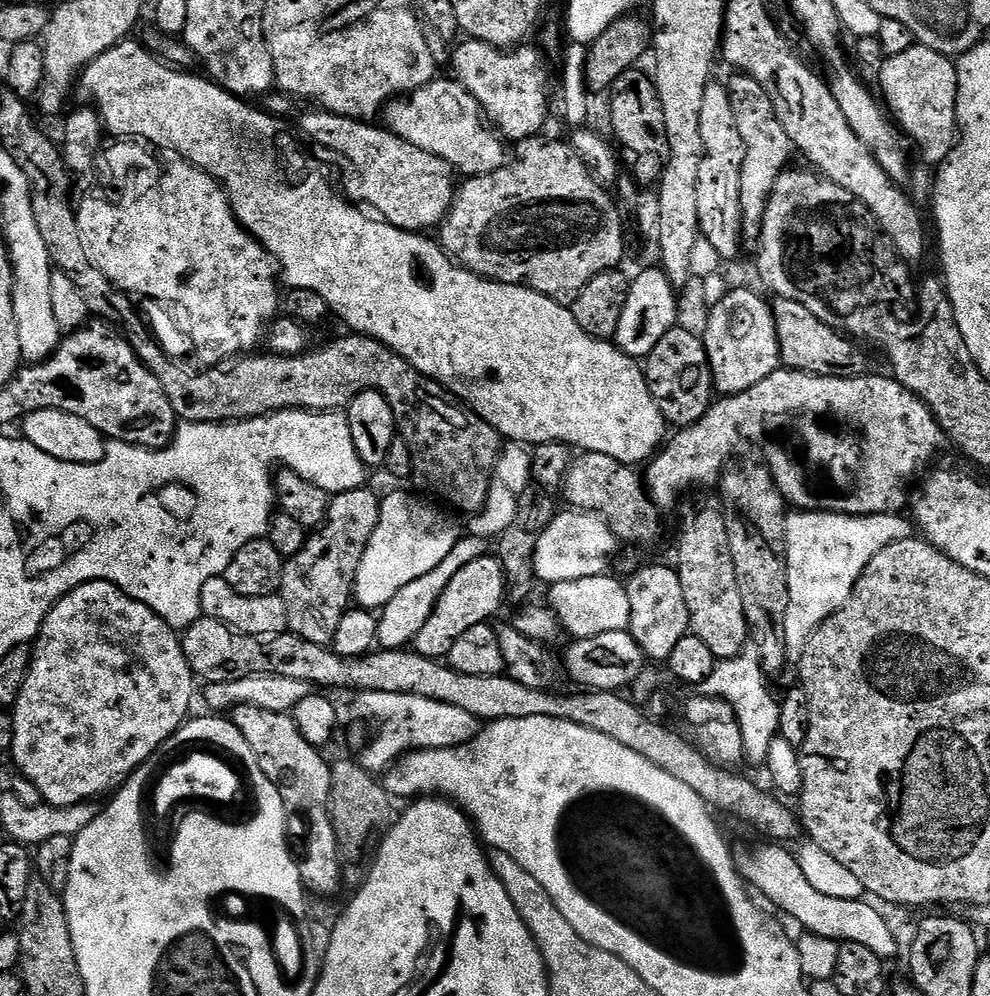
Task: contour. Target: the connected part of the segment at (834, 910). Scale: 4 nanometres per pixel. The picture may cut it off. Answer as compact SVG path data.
M766 842L752 854L746 848L735 847L733 860L741 879L755 888L776 907L794 918L807 933L830 938L839 943L858 942L869 947L874 954L888 962L898 952L898 942L883 914L865 899L842 899L827 897L819 893L806 879L806 874L798 866L795 855L788 852L785 845Z

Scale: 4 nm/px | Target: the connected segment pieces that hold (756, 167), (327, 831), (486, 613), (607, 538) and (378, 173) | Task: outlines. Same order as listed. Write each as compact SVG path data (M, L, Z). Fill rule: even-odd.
M736 74L733 77L732 81L727 81L726 87L730 96L730 110L734 110L734 122L744 143L740 183L740 234L745 245L755 245L760 238L774 182L778 182L780 175L789 167L788 159L794 156L794 149L790 134L786 134L786 130L782 130L782 122L778 122L770 94L766 94L766 90L762 90L762 86L758 86L752 76Z
M235 705L230 719L250 742L250 750L262 766L262 774L276 784L282 798L286 832L294 845L294 855L300 866L300 881L316 896L332 896L340 888L340 843L336 840L332 815L329 812L332 764L324 761L324 752L315 748L302 734L287 712L262 710L262 706Z
M492 554L474 558L470 566L462 566L462 570L458 570L458 574L450 578L450 586L442 590L442 598L438 598L434 614L426 618L426 626L418 630L418 634L412 639L411 647L426 658L443 661L450 646L454 646L454 642L465 630L470 630L470 626L489 623L493 619L491 616L500 607L505 607L505 604L504 571L499 559Z
M566 508L551 520L550 526L538 538L534 552L534 568L537 581L549 585L558 582L577 581L579 578L603 575L618 545L618 538L607 521L592 513Z
M315 111L301 114L301 130L314 143L344 156L345 162L352 167L353 194L361 196L365 200L363 203L379 219L405 232L423 233L428 230L424 228L435 229L443 224L458 191L457 173L445 160L426 154L426 150L418 150L418 146L398 138L387 127L375 128L377 125L372 122Z

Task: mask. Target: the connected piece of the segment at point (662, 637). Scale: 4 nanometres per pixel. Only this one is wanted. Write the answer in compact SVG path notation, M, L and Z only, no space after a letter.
M652 564L649 568L637 567L627 579L626 587L630 598L628 631L632 633L634 642L642 646L649 661L667 662L674 645L690 632L690 614L686 610L686 598L682 595L680 573L672 566L667 568L664 564Z

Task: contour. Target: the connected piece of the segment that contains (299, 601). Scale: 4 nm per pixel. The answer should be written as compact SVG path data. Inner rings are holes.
M365 486L335 493L324 523L307 537L296 554L284 561L278 595L286 606L288 631L298 638L306 638L306 642L331 645L338 622L342 622L342 614L353 603L358 566L380 521L381 497L375 496L370 488Z

